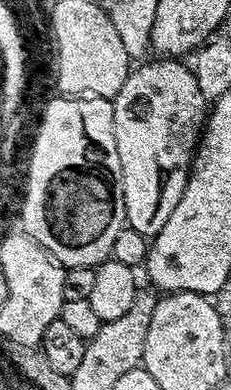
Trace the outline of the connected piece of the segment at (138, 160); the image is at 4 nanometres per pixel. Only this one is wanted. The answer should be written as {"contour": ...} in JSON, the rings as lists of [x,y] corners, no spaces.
{"contour":[[[155,59],[148,65],[132,68],[127,74],[121,91],[113,99],[113,123],[117,139],[117,159],[121,163],[119,188],[123,191],[123,215],[126,224],[133,231],[141,231],[148,239],[154,239],[169,223],[173,207],[181,203],[181,195],[191,175],[195,150],[199,148],[199,138],[203,136],[209,112],[209,103],[201,95],[194,68],[187,69],[179,59]]]}

